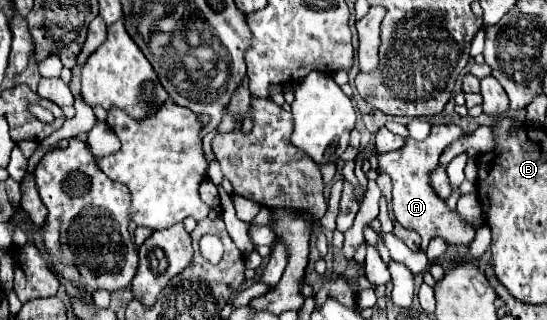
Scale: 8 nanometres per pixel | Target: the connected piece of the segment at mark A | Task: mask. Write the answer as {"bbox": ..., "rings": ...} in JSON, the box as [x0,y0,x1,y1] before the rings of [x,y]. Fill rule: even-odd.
{"bbox":[378,124,472,248],"rings":[[[440,124],[432,126],[432,132],[424,140],[414,140],[414,138],[404,138],[404,146],[394,150],[394,152],[378,152],[378,170],[386,172],[392,178],[392,210],[396,220],[408,228],[416,230],[422,238],[424,248],[428,242],[436,236],[444,238],[448,244],[456,246],[468,246],[472,242],[472,226],[464,224],[458,216],[458,212],[448,210],[446,202],[440,200],[434,190],[430,188],[428,174],[438,166],[438,158],[444,152],[444,148],[454,142],[456,138],[462,136],[462,128],[456,124]]]}

